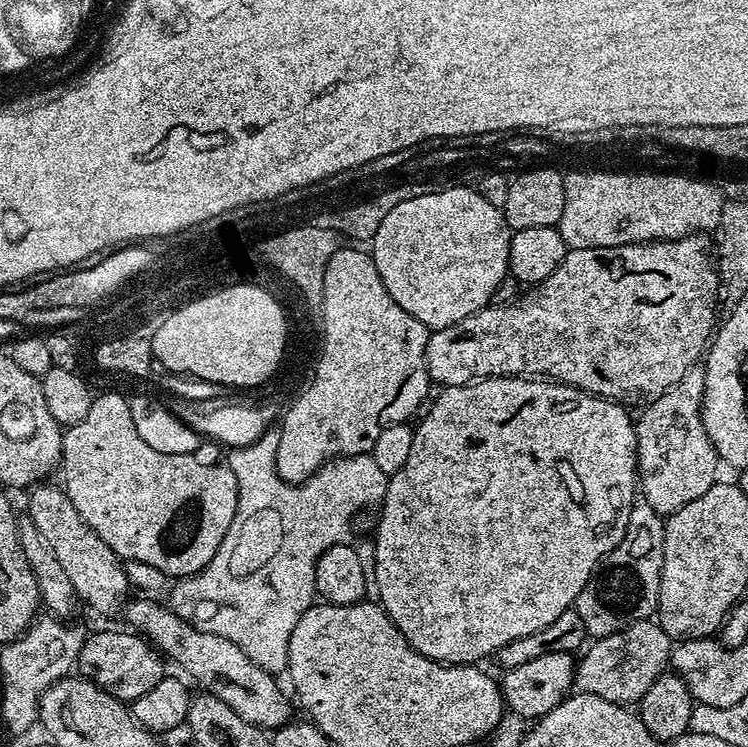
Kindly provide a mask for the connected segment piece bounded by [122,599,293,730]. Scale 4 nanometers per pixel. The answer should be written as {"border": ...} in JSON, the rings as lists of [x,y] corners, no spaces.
{"border":[[[131,600],[122,608],[124,620],[128,623],[125,625],[151,641],[169,661],[172,659],[178,667],[185,668],[204,687],[201,689],[207,695],[226,702],[226,706],[230,706],[238,718],[255,724],[257,728],[275,730],[289,723],[291,716],[288,715],[292,712],[293,701],[284,697],[284,692],[276,681],[279,679],[273,673],[262,670],[262,666],[248,658],[234,642],[216,632],[188,623],[163,603],[160,605],[152,600]]]}

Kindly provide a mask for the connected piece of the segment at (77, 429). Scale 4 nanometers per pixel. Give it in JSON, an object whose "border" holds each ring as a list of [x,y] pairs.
{"border":[[[104,392],[101,396],[99,393],[93,399],[86,418],[82,418],[82,422],[66,429],[63,433],[64,483],[62,483],[62,488],[70,498],[74,510],[78,510],[78,514],[86,522],[86,526],[90,526],[90,530],[94,530],[98,534],[98,538],[102,538],[102,542],[106,542],[106,546],[110,546],[110,550],[114,550],[121,561],[136,560],[139,564],[150,566],[157,573],[165,572],[166,575],[172,576],[171,578],[194,576],[212,561],[218,546],[222,546],[222,538],[226,538],[226,530],[230,530],[230,522],[234,522],[234,514],[238,510],[238,482],[234,478],[234,470],[224,462],[207,464],[206,461],[199,460],[200,456],[196,454],[160,454],[155,451],[138,436],[134,422],[131,421],[131,412],[128,406],[129,401],[125,397],[120,397],[116,392]]]}

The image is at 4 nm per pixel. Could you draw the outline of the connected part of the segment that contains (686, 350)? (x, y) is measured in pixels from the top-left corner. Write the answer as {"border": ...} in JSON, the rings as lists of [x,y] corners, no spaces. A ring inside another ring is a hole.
{"border":[[[704,236],[569,250],[550,278],[529,287],[512,303],[479,308],[462,322],[435,329],[424,351],[429,381],[453,388],[490,376],[551,378],[625,406],[654,403],[686,370],[701,363],[714,335],[720,278],[709,237]]]}

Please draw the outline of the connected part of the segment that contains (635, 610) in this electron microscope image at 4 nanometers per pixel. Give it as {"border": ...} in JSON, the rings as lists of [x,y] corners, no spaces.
{"border":[[[643,498],[633,499],[628,510],[628,528],[622,542],[605,556],[596,573],[582,586],[574,611],[582,618],[589,637],[609,636],[639,620],[649,619],[660,607],[660,575],[664,561],[666,520]]]}

